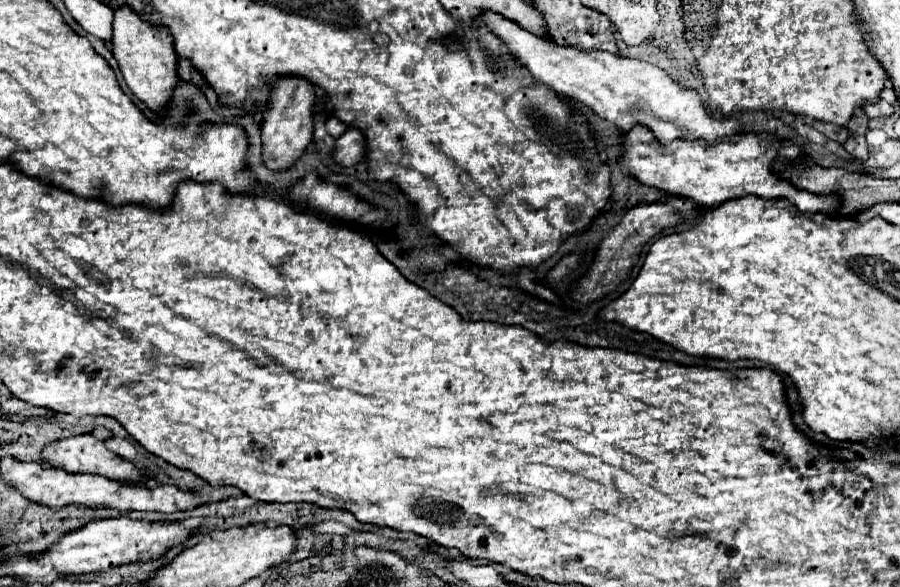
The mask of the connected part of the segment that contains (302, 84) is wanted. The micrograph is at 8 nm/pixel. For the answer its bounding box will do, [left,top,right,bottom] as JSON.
[262,77,316,171]

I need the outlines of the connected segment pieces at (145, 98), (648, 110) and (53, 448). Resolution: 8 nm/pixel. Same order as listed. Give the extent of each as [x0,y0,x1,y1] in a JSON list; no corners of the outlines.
[[112,7,178,115],[474,13,744,145],[42,435,142,481]]

